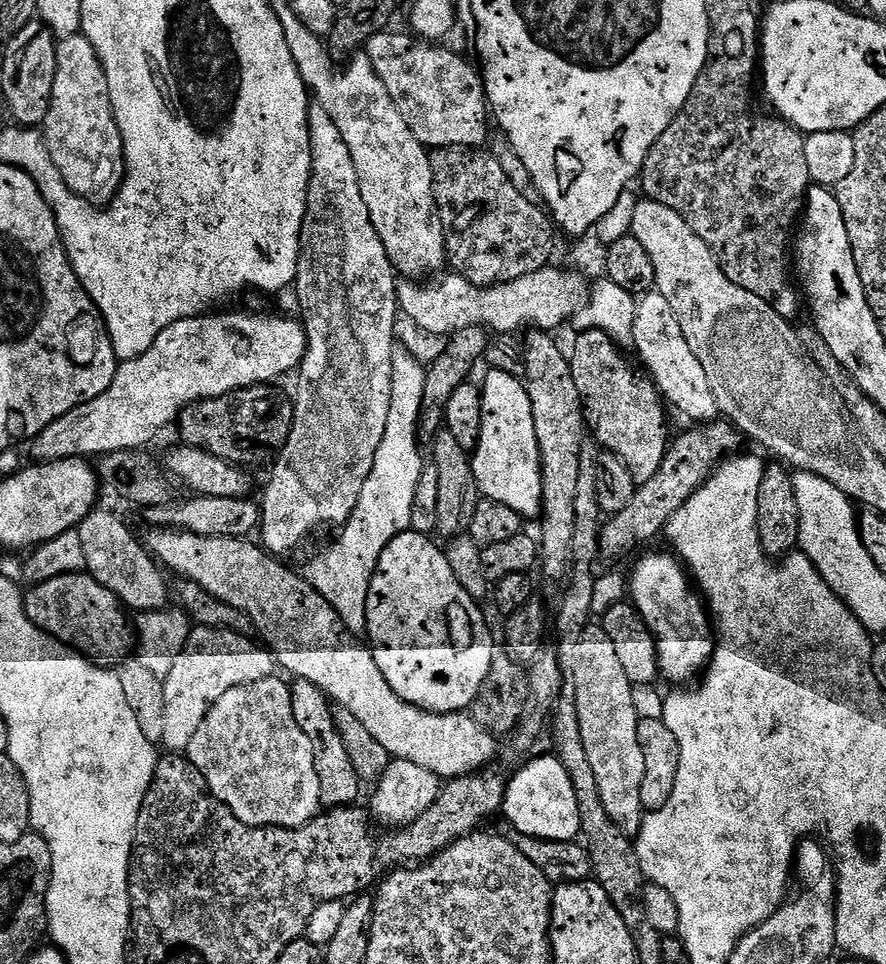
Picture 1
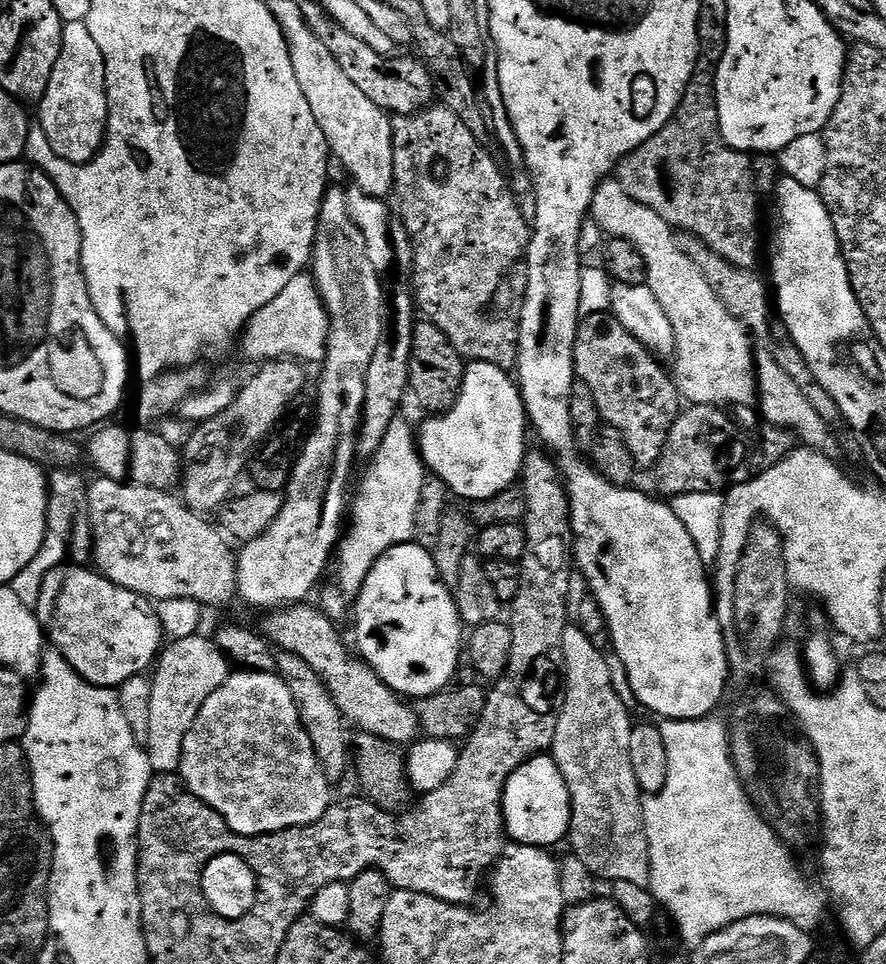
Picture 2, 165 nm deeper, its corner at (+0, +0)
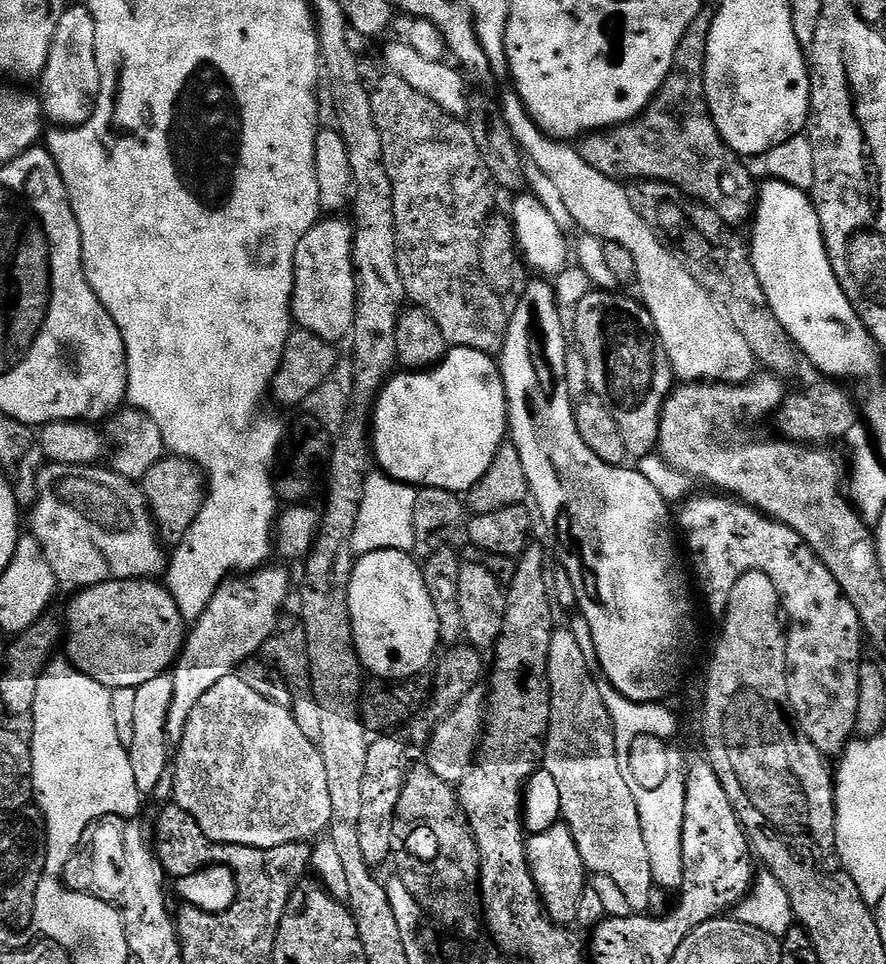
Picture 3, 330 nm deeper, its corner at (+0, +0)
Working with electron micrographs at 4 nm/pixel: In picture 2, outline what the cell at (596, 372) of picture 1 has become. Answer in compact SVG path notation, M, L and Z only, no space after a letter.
M595 312L581 319L580 329L576 331L574 358L576 375L593 392L601 421L607 427L617 428L622 438L626 438L637 469L651 469L660 461L660 455L666 446L666 438L674 426L676 417L682 411L682 397L669 369L667 372L660 365L663 363L649 352L646 346L642 346L642 342L638 342L638 338L634 338L634 334L630 334L630 330L622 326L622 322L618 322L616 317L608 312Z

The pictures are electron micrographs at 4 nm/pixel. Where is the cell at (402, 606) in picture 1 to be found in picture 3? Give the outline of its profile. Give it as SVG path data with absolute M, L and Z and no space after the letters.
M378 550L357 559L350 582L350 622L361 665L371 675L373 672L384 680L408 680L428 667L429 671L437 659L436 648L441 647L438 614L415 555Z

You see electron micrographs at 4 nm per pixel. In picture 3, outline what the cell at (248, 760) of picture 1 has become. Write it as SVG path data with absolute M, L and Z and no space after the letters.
M233 674L222 678L218 686L210 686L206 694L194 706L190 718L186 722L186 730L178 742L177 750L174 752L174 768L176 764L176 777L172 780L172 792L174 802L182 810L186 810L196 821L198 826L206 834L208 840L215 844L237 844L239 848L273 848L283 844L299 844L311 841L311 836L316 836L320 831L328 828L332 815L330 814L330 790L326 786L326 762L319 747L314 743L313 737L302 734L301 727L295 721L291 708L274 706L274 702L266 702L262 694L250 690L246 682L242 682L239 674Z

